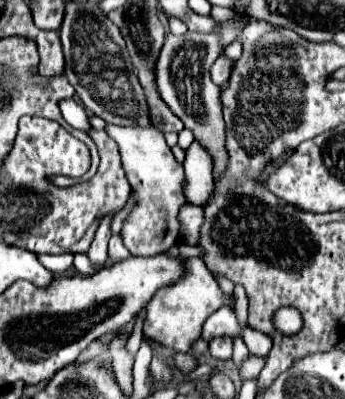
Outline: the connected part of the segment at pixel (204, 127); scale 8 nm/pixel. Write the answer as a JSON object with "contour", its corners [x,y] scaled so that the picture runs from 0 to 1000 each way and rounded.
{"contour":[[[699,55],[681,60],[635,60],[629,85],[536,85],[519,95],[501,85],[484,85],[472,125],[461,135],[461,155],[449,165],[455,180],[455,216],[484,256],[484,266],[530,301],[536,321],[559,326],[565,346],[606,371],[617,391],[617,441],[635,446],[652,406],[658,406],[658,381],[652,381],[652,306],[641,291],[641,251],[635,251],[635,216],[617,211],[606,190],[606,170],[635,140],[641,120],[675,105],[687,75],[699,70]]]}

